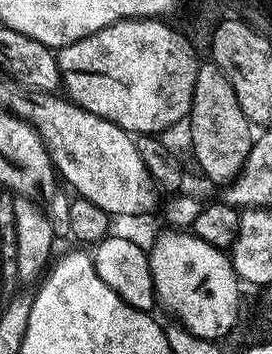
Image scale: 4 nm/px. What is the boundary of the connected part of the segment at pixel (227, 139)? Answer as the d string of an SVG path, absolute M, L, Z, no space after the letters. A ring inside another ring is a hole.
M202 62L198 65L198 77L192 94L192 106L188 117L190 124L190 144L194 147L194 156L202 167L202 172L217 186L226 186L233 182L242 172L248 154L252 150L256 136L252 125L244 110L240 110L240 102L236 102L236 90L232 90L232 82L228 82L221 70L212 62Z

